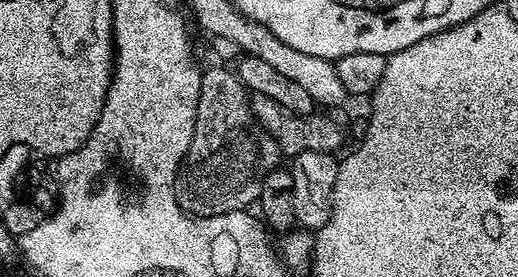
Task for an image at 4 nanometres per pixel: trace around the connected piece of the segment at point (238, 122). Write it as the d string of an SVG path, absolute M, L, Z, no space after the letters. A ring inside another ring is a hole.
M203 69L198 79L198 107L192 144L182 157L174 195L188 215L214 217L255 205L264 176L279 169L276 140L254 119L250 94L233 69Z

